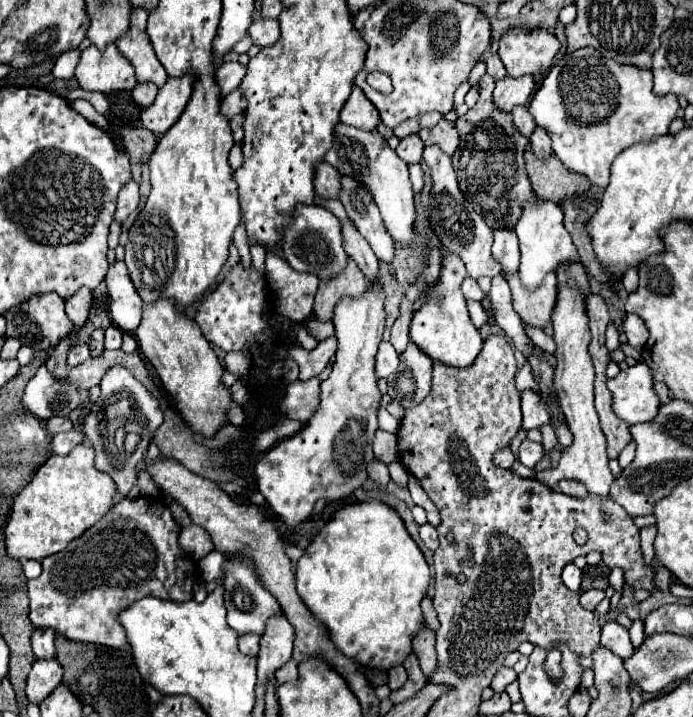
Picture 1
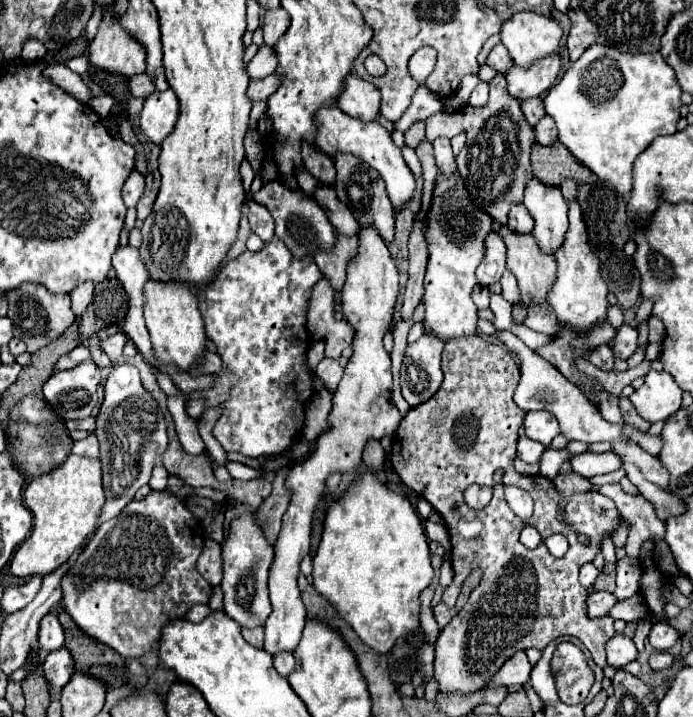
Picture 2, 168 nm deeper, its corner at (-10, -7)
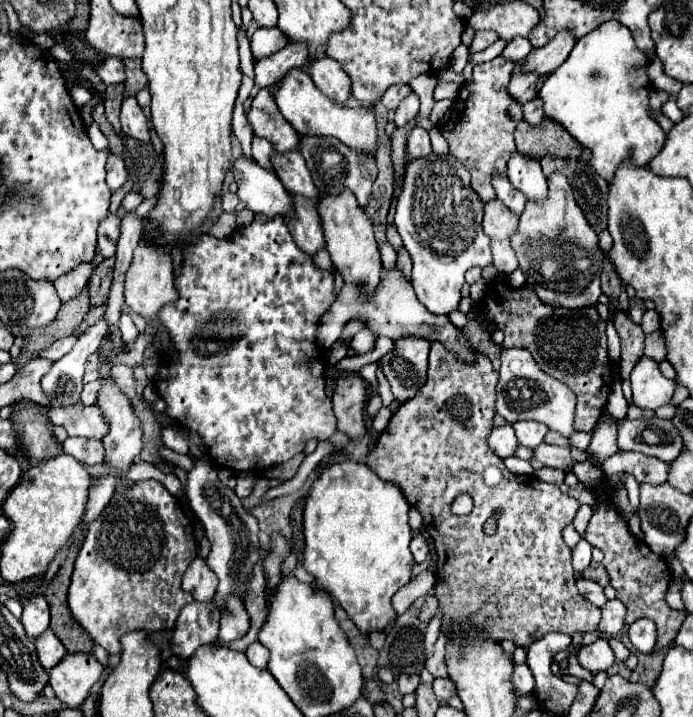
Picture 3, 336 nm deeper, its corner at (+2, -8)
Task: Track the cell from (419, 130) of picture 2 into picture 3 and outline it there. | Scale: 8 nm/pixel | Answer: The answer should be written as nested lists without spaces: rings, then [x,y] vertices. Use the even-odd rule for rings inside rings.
[[[410,94],[406,100],[400,102],[400,106],[396,108],[396,126],[404,126],[408,124],[410,120],[414,120],[418,112],[418,96],[416,94]]]

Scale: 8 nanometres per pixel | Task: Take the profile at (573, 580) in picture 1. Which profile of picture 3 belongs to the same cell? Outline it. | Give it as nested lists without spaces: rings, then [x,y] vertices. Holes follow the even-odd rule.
[[[580,540],[574,548],[572,548],[572,566],[574,566],[574,572],[576,574],[582,574],[582,570],[590,564],[590,552],[592,552],[594,546],[588,546],[586,540]]]

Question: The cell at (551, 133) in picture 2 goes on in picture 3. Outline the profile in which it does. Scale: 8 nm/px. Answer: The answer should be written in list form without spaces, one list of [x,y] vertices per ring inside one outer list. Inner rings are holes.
[[[536,98],[536,100],[528,102],[528,104],[524,104],[522,110],[524,110],[524,120],[526,120],[528,124],[538,126],[538,124],[544,120],[544,110],[542,110],[540,98]]]

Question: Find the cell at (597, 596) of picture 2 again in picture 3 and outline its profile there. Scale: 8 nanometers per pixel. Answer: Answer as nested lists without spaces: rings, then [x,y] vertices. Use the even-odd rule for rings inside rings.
[[[578,578],[578,590],[580,590],[580,594],[586,598],[586,600],[590,600],[594,606],[598,606],[598,608],[602,608],[606,602],[608,602],[608,598],[604,596],[604,592],[602,592],[602,586],[598,586],[596,582],[592,582],[592,580],[584,580],[584,578]]]

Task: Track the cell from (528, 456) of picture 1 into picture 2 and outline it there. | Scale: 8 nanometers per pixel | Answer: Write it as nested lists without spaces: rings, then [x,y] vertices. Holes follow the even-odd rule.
[[[518,437],[518,441],[516,441],[516,457],[522,459],[524,463],[538,463],[542,451],[544,451],[544,445],[540,445],[528,437]]]

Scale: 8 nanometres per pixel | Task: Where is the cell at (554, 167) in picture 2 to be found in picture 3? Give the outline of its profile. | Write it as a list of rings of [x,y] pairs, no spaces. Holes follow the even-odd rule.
[[[544,120],[538,128],[532,128],[528,122],[520,122],[516,126],[516,148],[520,154],[540,160],[544,156],[564,158],[564,160],[580,160],[582,146],[556,122]]]

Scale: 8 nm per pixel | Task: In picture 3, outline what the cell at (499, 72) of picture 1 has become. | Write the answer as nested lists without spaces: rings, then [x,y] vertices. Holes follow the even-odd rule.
[[[488,30],[488,32],[476,32],[474,34],[474,40],[472,40],[472,46],[470,46],[470,52],[482,52],[490,44],[494,44],[496,40],[498,40],[498,36],[492,30]]]

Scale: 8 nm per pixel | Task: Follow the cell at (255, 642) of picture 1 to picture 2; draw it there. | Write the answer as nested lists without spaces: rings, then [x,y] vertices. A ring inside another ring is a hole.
[[[254,627],[254,629],[242,629],[242,637],[254,645],[254,647],[262,647],[264,643],[264,627]]]

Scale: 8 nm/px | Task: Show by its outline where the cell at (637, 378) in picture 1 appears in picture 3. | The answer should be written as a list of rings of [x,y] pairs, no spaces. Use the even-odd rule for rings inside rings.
[[[642,356],[630,374],[632,402],[642,410],[658,410],[670,404],[676,390],[674,380],[660,374],[658,362]]]

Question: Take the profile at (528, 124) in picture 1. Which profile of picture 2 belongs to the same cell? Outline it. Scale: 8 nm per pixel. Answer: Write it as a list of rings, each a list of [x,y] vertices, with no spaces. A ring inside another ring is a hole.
[[[540,97],[524,99],[524,101],[520,101],[520,105],[522,105],[522,113],[526,115],[526,119],[528,119],[528,123],[530,123],[532,127],[546,115],[546,111],[544,111],[544,103],[542,103]]]

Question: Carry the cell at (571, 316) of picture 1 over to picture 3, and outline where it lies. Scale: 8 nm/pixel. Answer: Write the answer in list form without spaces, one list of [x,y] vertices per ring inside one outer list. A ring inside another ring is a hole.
[[[554,172],[548,178],[548,188],[550,192],[546,202],[526,204],[518,230],[512,236],[512,248],[518,256],[520,270],[526,274],[526,282],[544,304],[572,310],[594,306],[602,294],[598,276],[602,250],[598,248],[598,236],[586,222],[568,180],[560,172]]]

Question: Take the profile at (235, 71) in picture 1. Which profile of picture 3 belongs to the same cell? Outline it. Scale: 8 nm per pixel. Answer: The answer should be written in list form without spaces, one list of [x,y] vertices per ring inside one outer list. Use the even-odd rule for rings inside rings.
[[[258,28],[250,38],[250,48],[252,48],[252,56],[256,62],[260,62],[266,56],[272,56],[286,44],[288,44],[288,40],[278,28],[270,28],[270,30]]]

